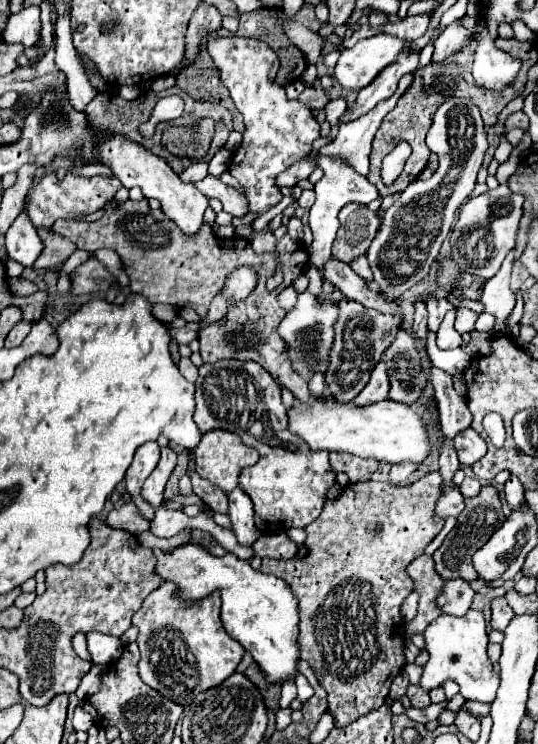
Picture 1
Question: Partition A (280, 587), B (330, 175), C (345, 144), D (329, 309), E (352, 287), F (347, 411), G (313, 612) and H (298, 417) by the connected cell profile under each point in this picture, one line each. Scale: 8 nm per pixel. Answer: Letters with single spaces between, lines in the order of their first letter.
A
B
C
D
E
F H
G

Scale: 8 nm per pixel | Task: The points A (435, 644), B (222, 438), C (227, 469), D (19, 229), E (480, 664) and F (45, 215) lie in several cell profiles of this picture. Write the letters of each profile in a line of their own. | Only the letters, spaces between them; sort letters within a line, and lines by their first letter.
A E
B C
D
F

